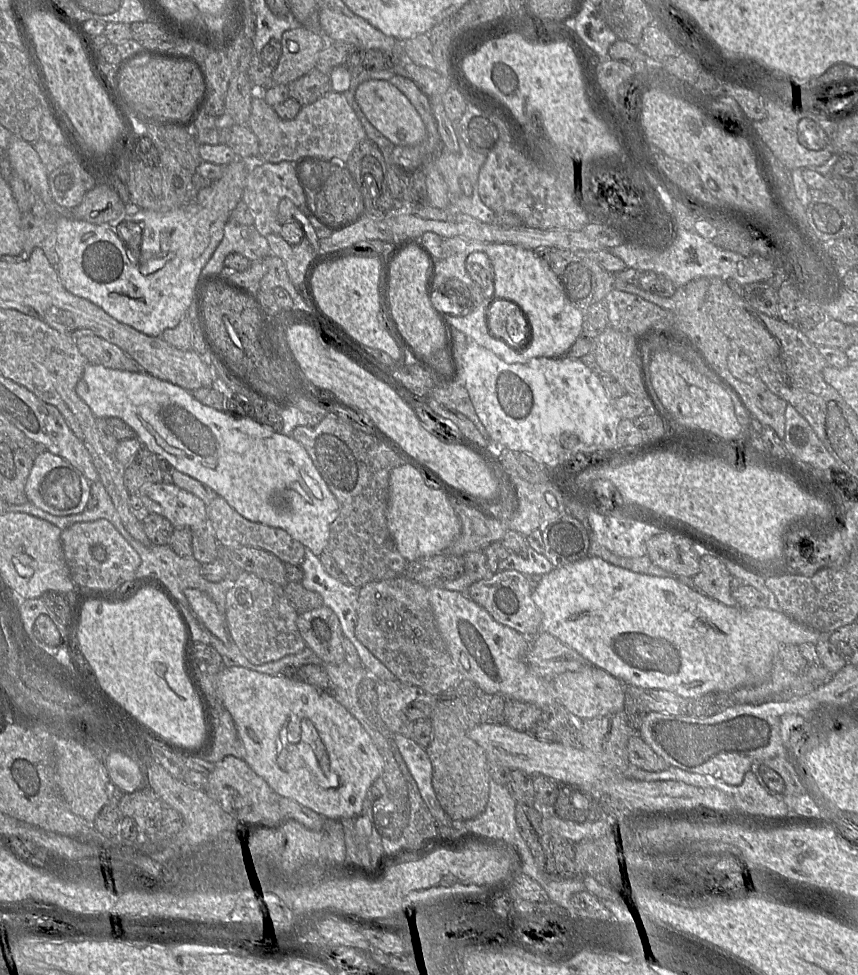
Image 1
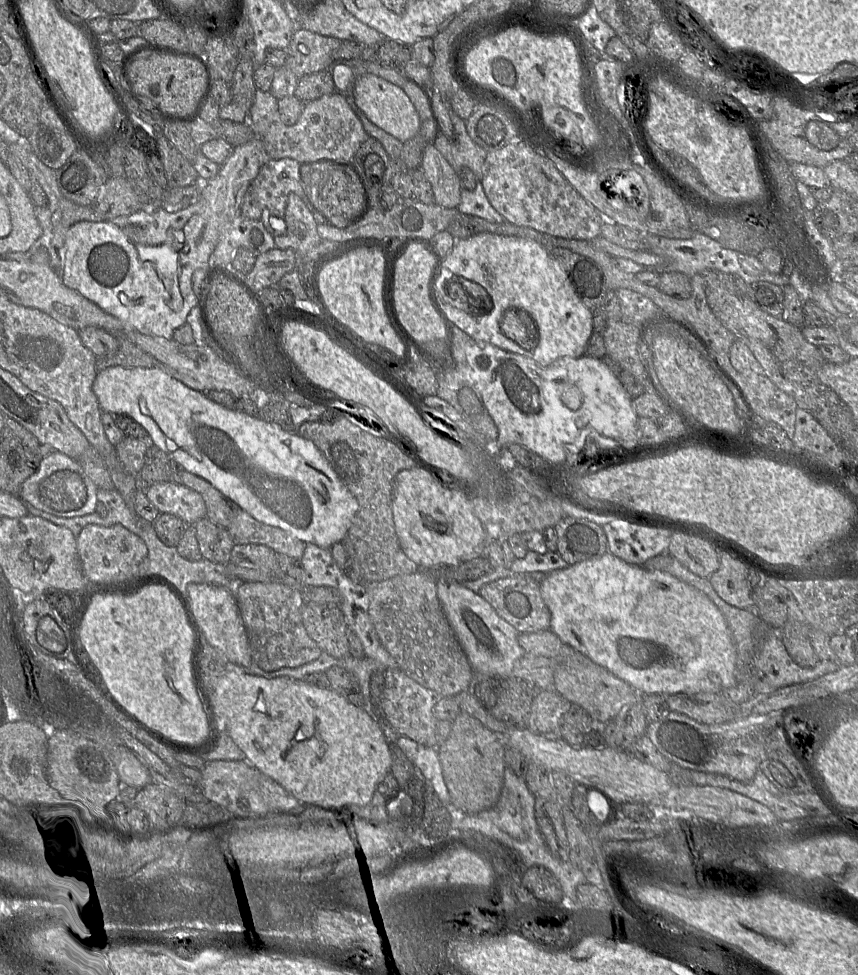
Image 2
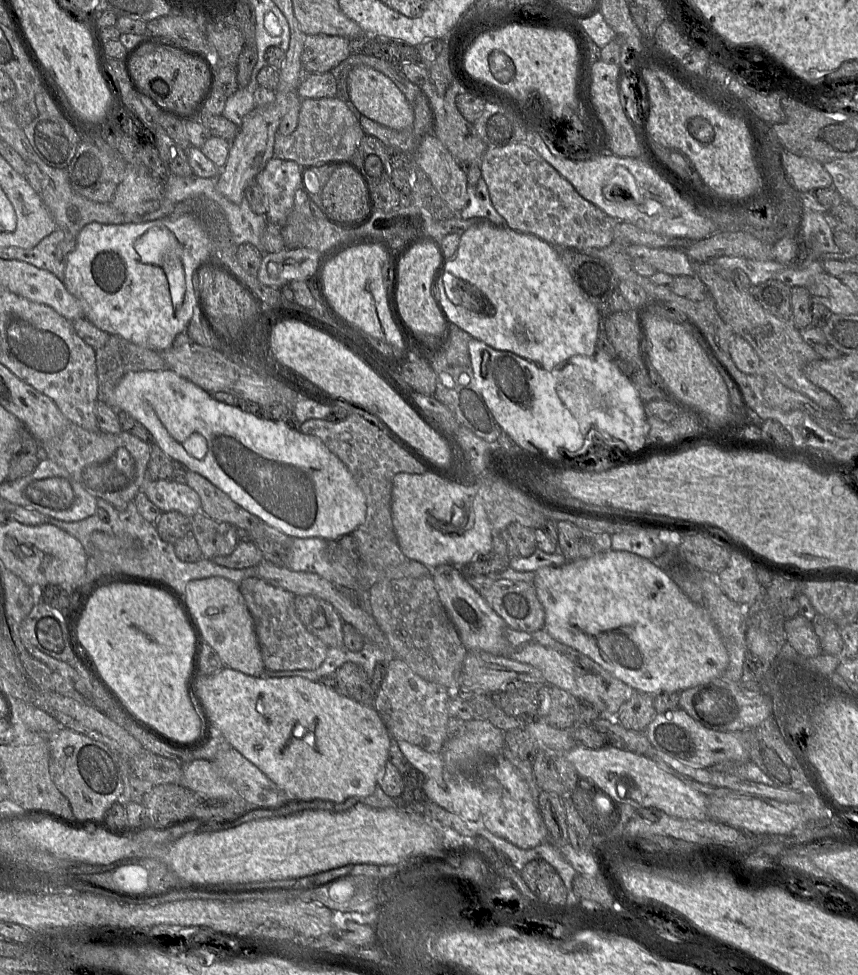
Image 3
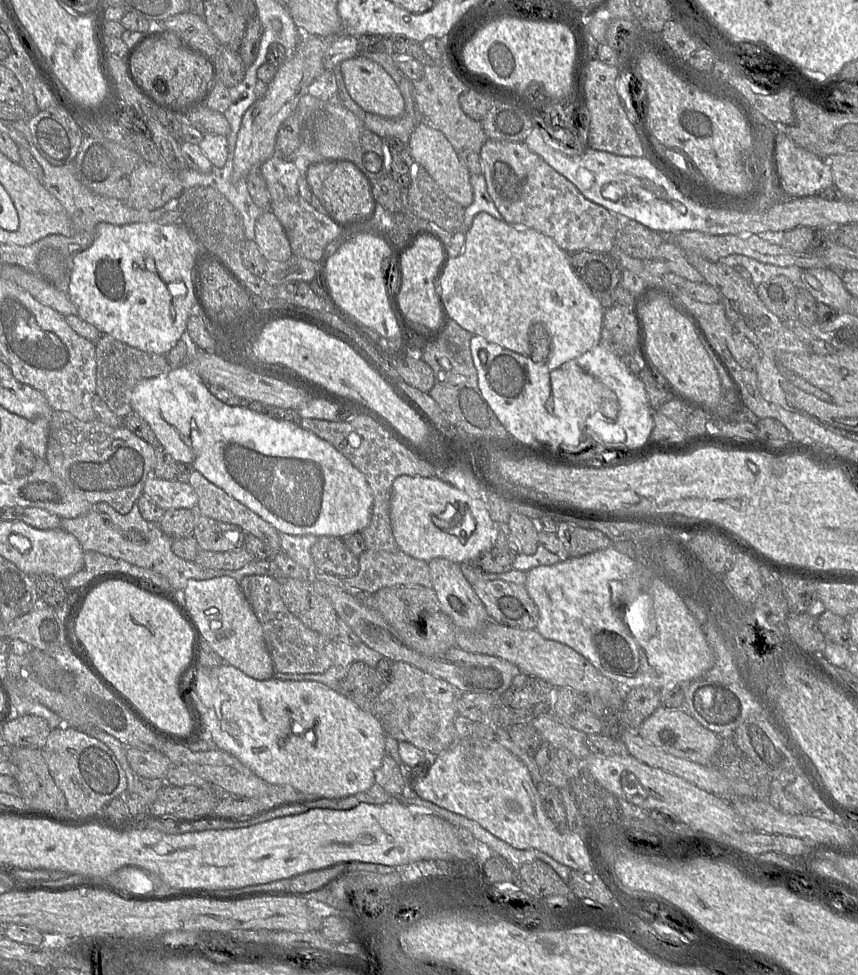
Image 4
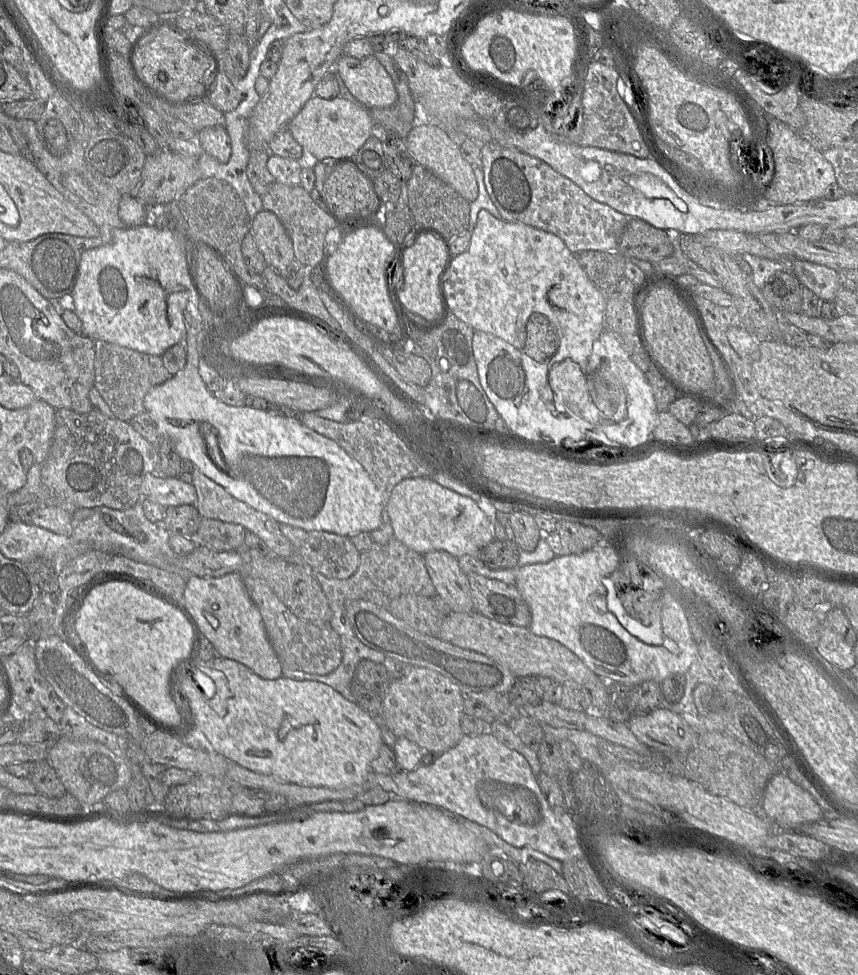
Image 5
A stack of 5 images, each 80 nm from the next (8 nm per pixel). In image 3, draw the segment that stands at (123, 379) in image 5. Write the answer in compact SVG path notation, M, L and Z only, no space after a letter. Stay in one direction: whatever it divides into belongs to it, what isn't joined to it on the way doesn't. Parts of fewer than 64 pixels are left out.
M110 335L107 343L96 350L98 400L116 409L114 389L126 374L166 368L159 352L136 345L120 336Z

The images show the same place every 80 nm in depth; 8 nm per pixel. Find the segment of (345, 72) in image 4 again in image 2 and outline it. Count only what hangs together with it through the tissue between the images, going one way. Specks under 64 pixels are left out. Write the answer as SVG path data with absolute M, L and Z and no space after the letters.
M374 74L360 76L354 86L354 100L369 121L401 142L412 139L420 130L420 116L409 97L388 80Z

